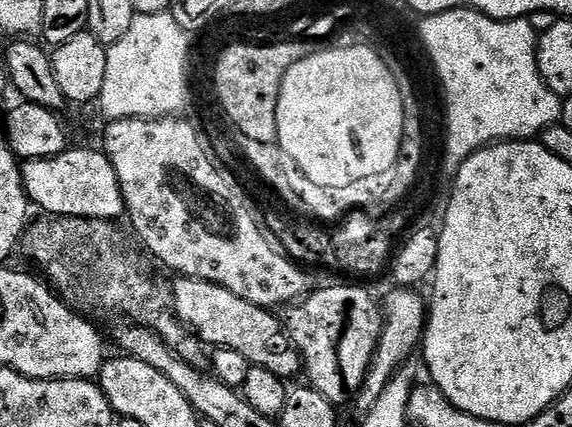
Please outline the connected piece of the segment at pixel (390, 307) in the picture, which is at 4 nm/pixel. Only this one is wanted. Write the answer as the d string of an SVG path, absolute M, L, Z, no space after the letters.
M394 289L391 292L386 303L384 299L384 322L378 348L374 354L374 359L370 362L370 371L366 375L362 390L356 396L356 403L359 403L362 409L369 409L376 401L376 397L380 397L380 393L384 393L384 385L388 385L388 381L398 372L402 362L415 354L426 330L427 300L421 299L418 296L419 292L414 289Z

